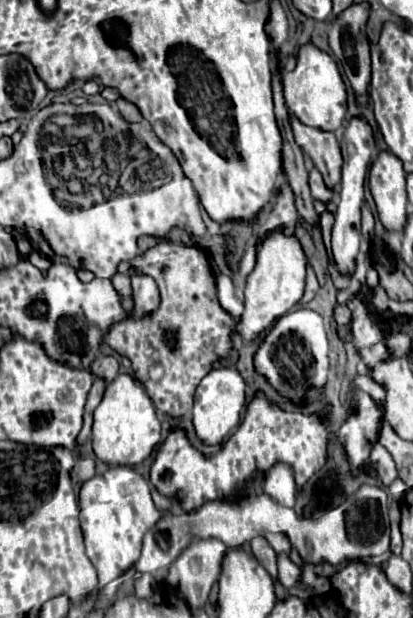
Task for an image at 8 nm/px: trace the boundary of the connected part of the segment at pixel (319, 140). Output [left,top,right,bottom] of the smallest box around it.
[290,116,342,190]

